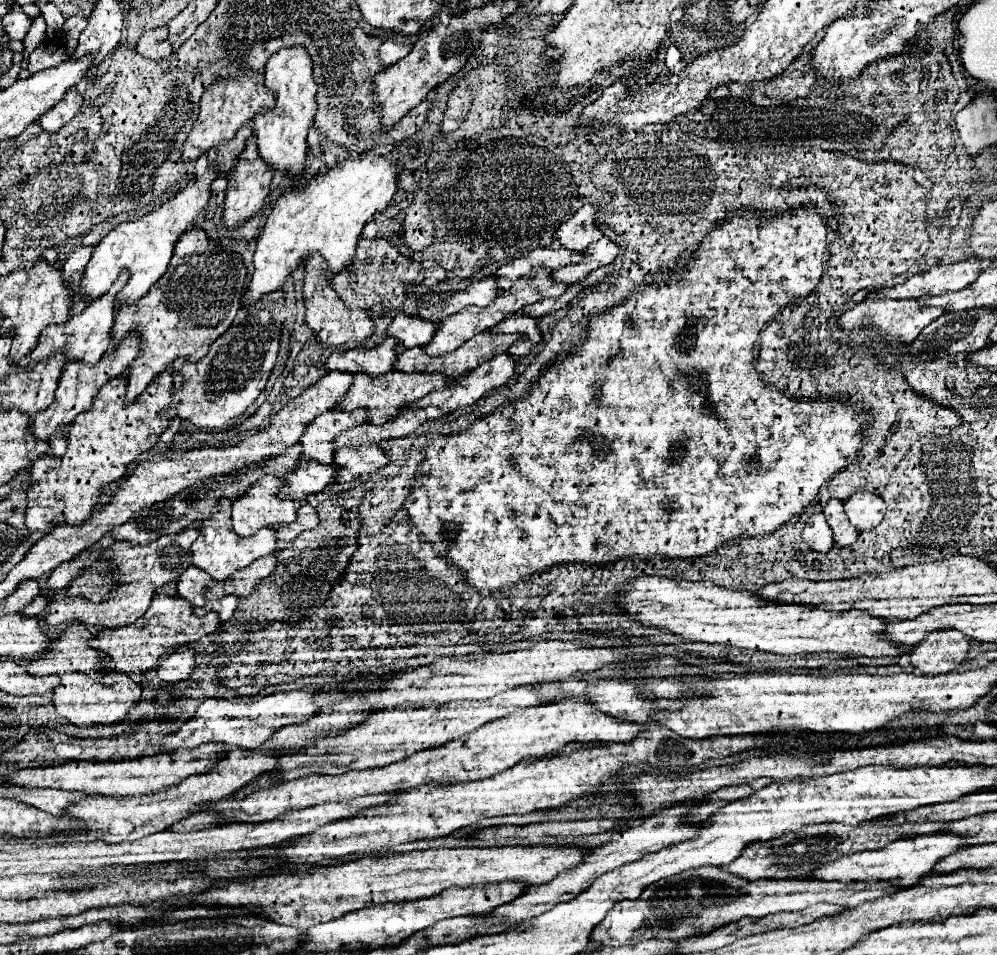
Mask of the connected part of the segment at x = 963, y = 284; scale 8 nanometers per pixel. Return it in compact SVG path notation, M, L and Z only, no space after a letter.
M975 258L957 264L947 264L947 266L933 266L931 270L923 272L923 294L957 292L973 284L979 272L981 272L981 262Z

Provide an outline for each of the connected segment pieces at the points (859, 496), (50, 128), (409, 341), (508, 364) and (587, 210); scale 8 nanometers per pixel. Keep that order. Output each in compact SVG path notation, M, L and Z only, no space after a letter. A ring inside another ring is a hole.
M857 492L845 500L845 514L857 532L873 530L879 524L879 510L885 510L885 502L871 492Z
M71 88L71 90L65 94L65 98L63 98L59 104L55 104L55 106L39 120L39 124L41 124L41 128L47 130L47 132L57 132L63 124L67 124L69 120L73 120L73 118L77 116L77 112L79 112L81 106L83 106L83 101L81 100L81 96L79 96L79 92L77 92L75 88Z
M397 312L389 326L389 334L397 340L403 350L429 344L437 330L439 322L427 322L419 316L407 316L405 312Z
M499 354L493 356L491 360L483 362L475 370L469 372L469 376L453 386L447 386L445 390L431 392L419 402L411 404L411 408L427 408L427 406L437 406L443 412L453 412L461 406L475 404L479 398L487 396L491 390L501 388L515 376L517 372L517 360L511 354Z
M585 204L557 228L555 240L559 240L563 248L583 252L591 242L603 236L597 224L597 216L599 216L599 206Z

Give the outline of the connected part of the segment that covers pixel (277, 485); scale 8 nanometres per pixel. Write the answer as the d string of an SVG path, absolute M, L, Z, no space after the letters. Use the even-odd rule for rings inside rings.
M263 476L241 498L233 502L233 530L239 536L253 536L265 526L289 524L297 516L297 508L291 500L279 498L281 488L287 482L275 476Z

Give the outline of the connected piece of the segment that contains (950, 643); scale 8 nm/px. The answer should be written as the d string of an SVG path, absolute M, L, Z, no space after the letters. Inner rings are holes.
M947 628L931 632L911 650L911 664L925 676L957 672L969 652L969 640L963 632Z

